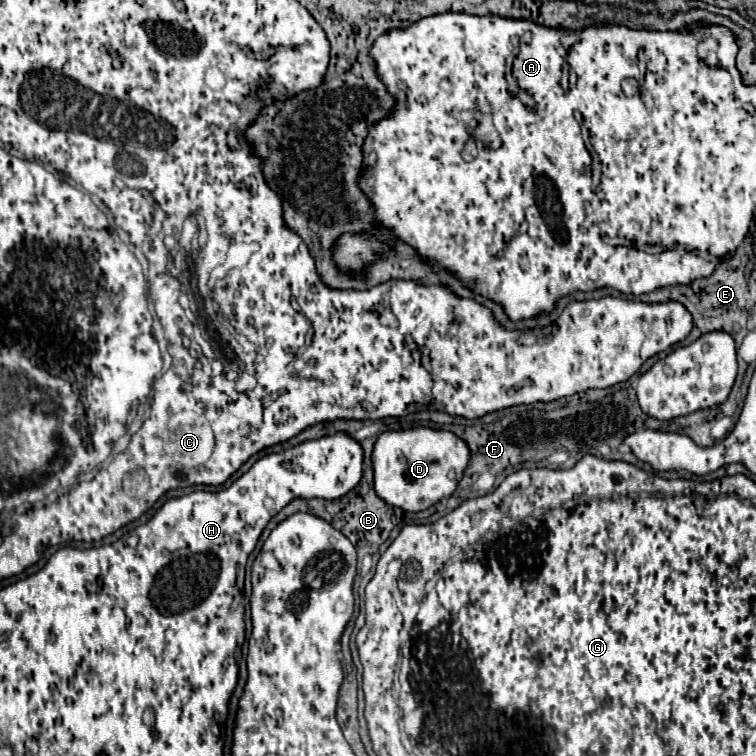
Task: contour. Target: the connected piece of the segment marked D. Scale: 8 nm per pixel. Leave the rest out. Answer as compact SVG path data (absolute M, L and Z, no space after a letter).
M410 428L410 430L390 430L378 436L374 450L372 450L372 468L374 468L374 490L386 504L402 508L406 512L420 512L430 508L442 498L448 498L462 478L464 468L468 466L468 448L466 444L446 430L432 430L432 428Z

